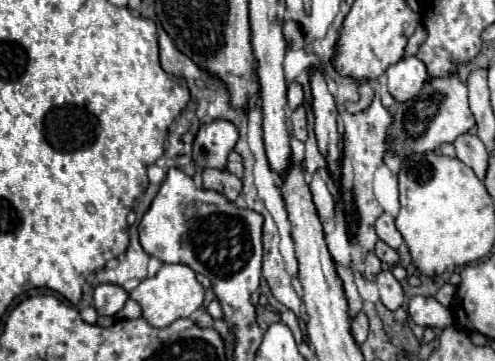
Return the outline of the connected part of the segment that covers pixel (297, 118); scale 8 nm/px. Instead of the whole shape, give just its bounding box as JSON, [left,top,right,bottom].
[290,106,306,142]

